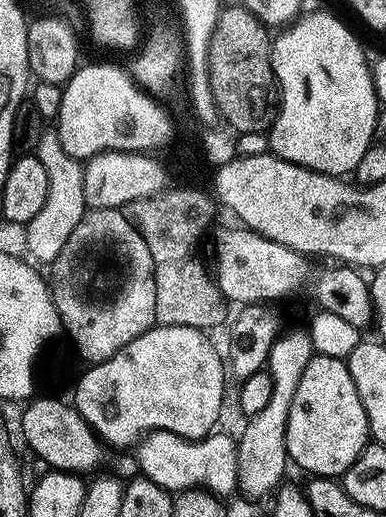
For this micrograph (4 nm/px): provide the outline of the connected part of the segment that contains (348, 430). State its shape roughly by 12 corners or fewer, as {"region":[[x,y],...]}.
{"region":[[314,353],[287,420],[292,465],[336,479],[370,438],[348,361]]}

